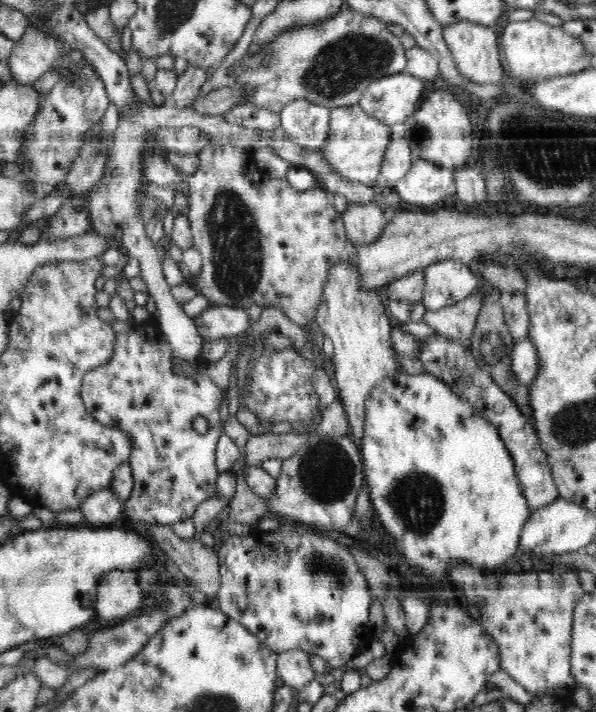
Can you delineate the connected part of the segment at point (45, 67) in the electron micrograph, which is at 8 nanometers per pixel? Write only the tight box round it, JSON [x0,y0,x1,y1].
[8,25,60,86]

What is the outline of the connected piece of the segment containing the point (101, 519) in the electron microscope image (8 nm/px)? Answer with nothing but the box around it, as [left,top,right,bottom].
[80,487,124,527]

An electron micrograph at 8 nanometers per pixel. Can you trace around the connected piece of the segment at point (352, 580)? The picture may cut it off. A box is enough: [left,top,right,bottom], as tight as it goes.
[216,520,372,668]

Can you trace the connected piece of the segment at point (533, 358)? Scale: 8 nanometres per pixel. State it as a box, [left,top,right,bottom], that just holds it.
[511,338,539,386]

